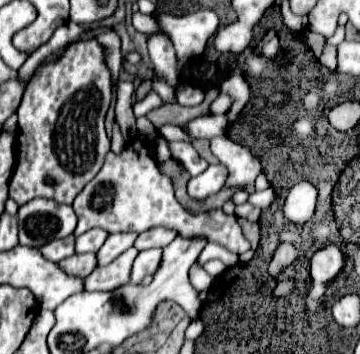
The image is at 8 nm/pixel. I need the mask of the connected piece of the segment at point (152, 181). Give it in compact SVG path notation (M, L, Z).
M132 141L120 155L114 155L110 151L100 173L82 189L82 193L76 197L72 207L76 209L76 217L78 217L76 237L86 233L92 227L100 227L108 233L126 233L126 231L142 233L150 227L166 227L166 229L174 229L180 237L182 235L206 237L206 241L216 241L218 245L224 245L232 253L242 253L240 255L242 263L254 257L254 251L250 249L250 241L244 237L236 217L226 217L222 209L202 213L202 215L190 215L178 203L174 195L172 179L158 169L148 145L142 141Z

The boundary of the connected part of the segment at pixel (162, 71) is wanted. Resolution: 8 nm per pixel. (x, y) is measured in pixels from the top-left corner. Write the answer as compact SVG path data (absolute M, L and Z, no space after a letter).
M152 33L148 37L148 51L150 51L154 75L162 77L168 85L176 87L176 83L178 83L178 57L176 57L176 51L174 51L170 39L166 39L166 35L162 35L162 33Z

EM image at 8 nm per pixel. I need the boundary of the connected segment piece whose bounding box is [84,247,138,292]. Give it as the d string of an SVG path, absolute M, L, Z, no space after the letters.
M130 247L122 255L118 255L112 263L106 267L98 267L92 275L84 278L84 291L112 291L114 287L120 287L122 283L130 281L130 267L138 251Z

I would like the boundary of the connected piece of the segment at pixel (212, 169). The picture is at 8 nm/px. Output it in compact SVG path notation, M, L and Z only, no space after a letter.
M222 163L210 165L202 175L188 181L188 195L192 199L206 199L206 197L218 193L224 185L226 175L228 175L228 171Z

